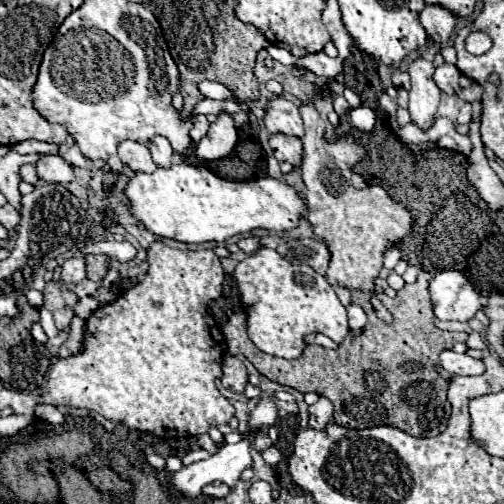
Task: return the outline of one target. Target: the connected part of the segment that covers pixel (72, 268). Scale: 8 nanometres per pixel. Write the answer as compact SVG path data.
M68 258L62 264L62 272L60 272L60 280L66 284L78 284L80 280L86 278L86 264L82 258Z

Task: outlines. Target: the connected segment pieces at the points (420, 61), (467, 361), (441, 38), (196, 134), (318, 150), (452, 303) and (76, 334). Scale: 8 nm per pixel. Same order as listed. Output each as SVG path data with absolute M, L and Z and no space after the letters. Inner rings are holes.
M416 58L408 68L408 74L412 78L408 110L410 110L412 124L416 124L424 132L432 128L440 96L442 96L440 88L432 82L432 70L434 64L424 58Z
M444 350L440 354L440 366L446 368L454 376L478 376L478 374L484 374L482 360L470 358L468 354L456 354L452 350Z
M426 6L420 12L420 22L422 22L426 34L436 44L444 44L444 42L448 42L452 30L456 26L456 16L442 6Z
M198 114L198 116L194 116L194 128L190 130L190 138L194 140L194 142L200 142L200 138L208 132L208 120L206 120L206 116L202 116L202 114Z
M302 104L300 114L306 128L306 134L302 136L306 152L302 160L302 178L306 184L304 196L310 208L308 222L332 254L326 280L332 286L348 290L376 292L374 280L382 270L384 250L398 244L410 232L412 214L386 190L356 190L350 176L352 166L364 156L362 144L349 134L338 139L337 144L324 140L324 126L312 104Z
M442 270L430 282L430 296L438 320L468 322L482 308L478 292L458 270Z
M74 322L74 330L70 332L66 346L68 350L72 348L72 354L78 354L82 350L82 342L84 342L84 322Z

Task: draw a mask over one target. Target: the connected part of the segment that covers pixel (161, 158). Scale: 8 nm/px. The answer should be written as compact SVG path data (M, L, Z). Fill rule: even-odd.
M164 136L152 138L150 144L148 144L148 148L150 148L152 158L154 158L154 162L156 162L158 166L168 168L168 166L172 164L172 146L170 146L170 142L168 142Z

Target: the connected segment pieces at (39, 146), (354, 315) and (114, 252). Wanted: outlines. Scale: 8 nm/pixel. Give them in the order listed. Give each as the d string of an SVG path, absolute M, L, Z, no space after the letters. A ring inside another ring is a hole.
M26 140L26 142L18 142L12 146L18 154L32 154L32 152L44 152L44 154L56 154L58 146L52 146L48 142L36 142L36 140Z
M358 304L348 306L348 324L350 324L352 330L354 328L364 328L364 324L366 324L366 312Z
M104 240L104 242L96 242L92 246L96 252L102 252L114 260L120 260L120 262L126 262L126 260L132 260L136 256L136 248L128 242L114 242L114 240Z

